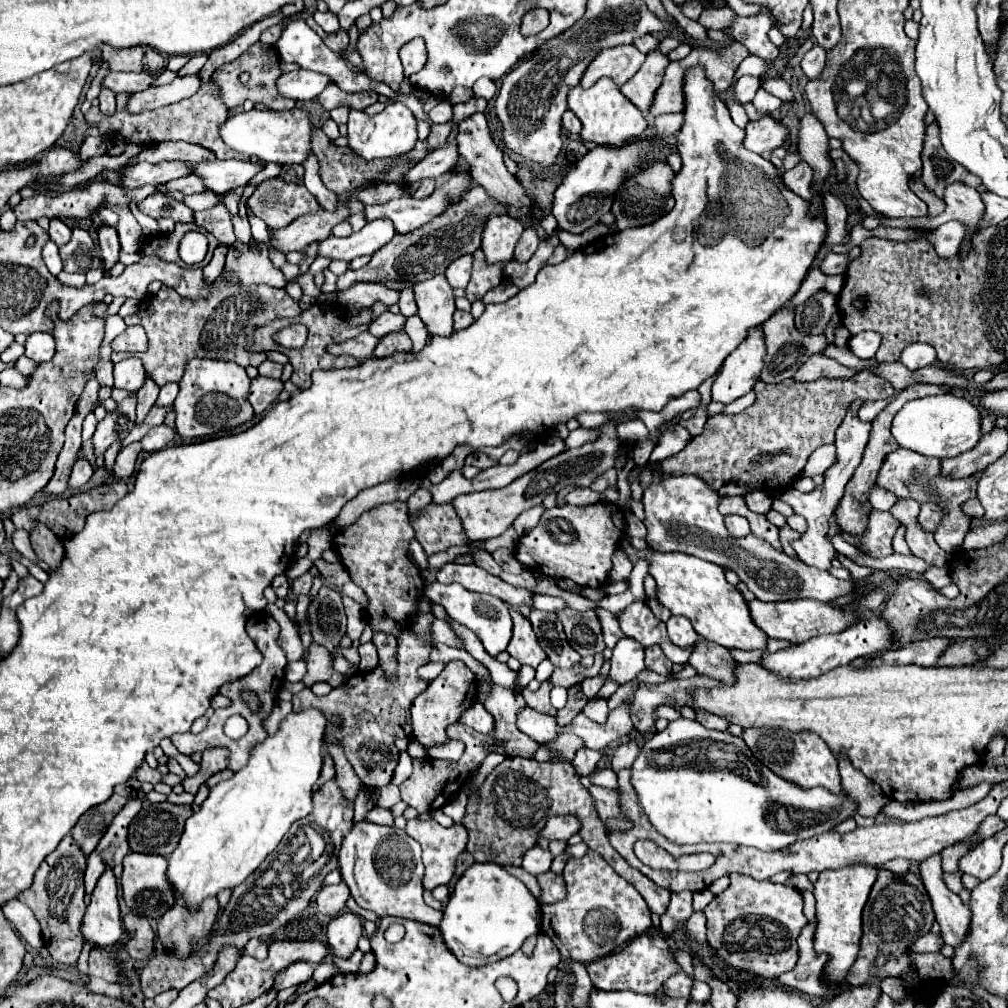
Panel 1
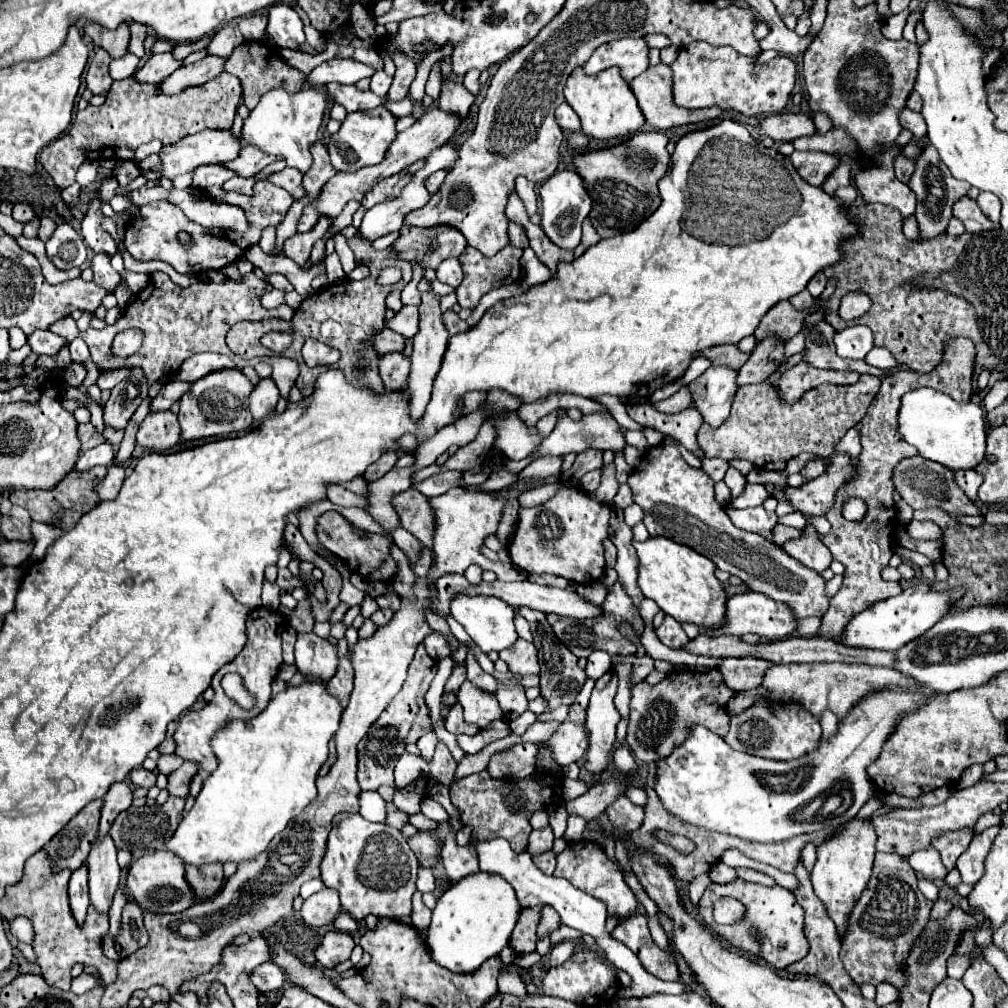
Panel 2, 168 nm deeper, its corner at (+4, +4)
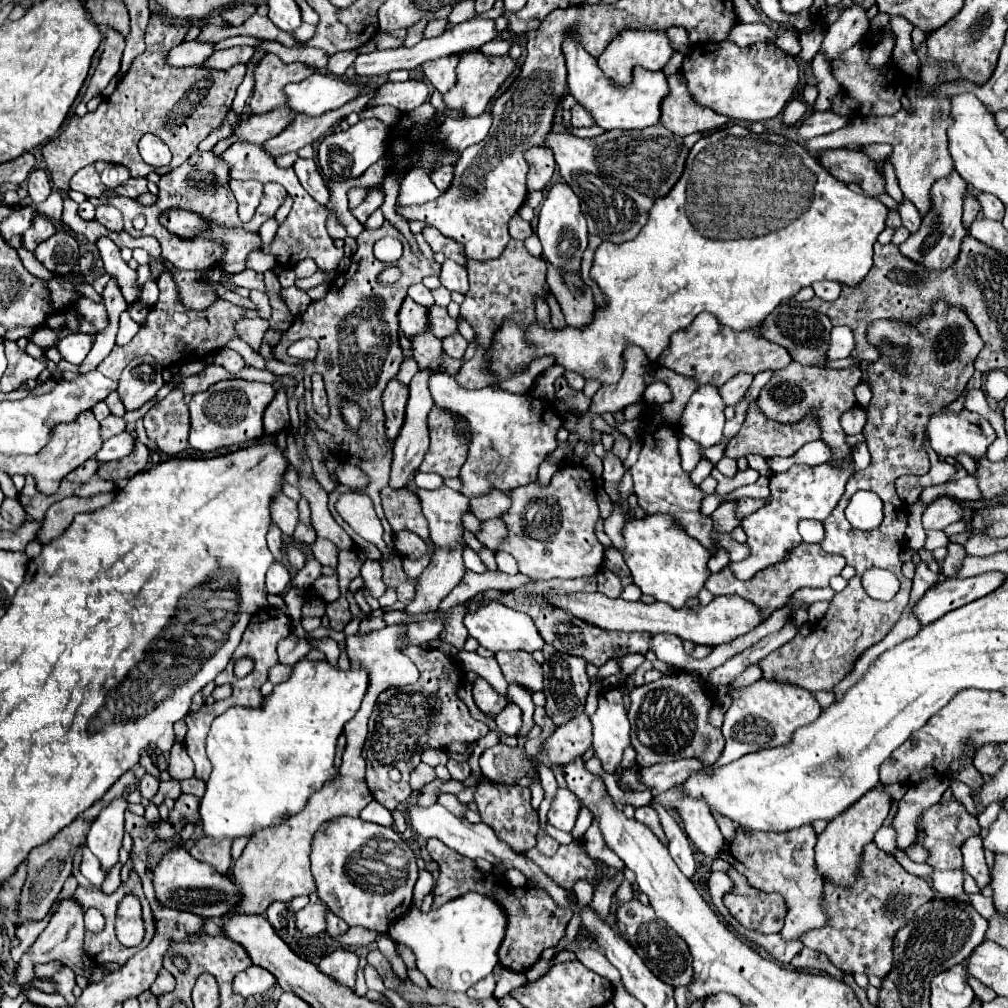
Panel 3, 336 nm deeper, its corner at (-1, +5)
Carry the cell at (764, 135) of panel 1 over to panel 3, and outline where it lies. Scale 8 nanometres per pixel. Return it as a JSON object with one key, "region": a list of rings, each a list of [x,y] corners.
{"region":[[[827,110],[827,112],[813,112],[809,118],[803,120],[803,124],[799,126],[799,134],[809,140],[809,138],[815,138],[815,136],[821,136],[821,134],[829,134],[829,132],[835,132],[843,126],[847,126],[849,118],[847,116],[841,116],[833,110]]]}

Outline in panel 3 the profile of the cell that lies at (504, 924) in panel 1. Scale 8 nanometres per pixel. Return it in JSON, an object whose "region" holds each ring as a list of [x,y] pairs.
{"region":[[[469,892],[463,898],[455,898],[441,908],[431,910],[429,914],[411,908],[403,918],[395,922],[395,926],[391,924],[387,932],[391,938],[395,938],[397,944],[411,948],[415,954],[417,970],[425,974],[433,988],[467,992],[467,988],[493,972],[505,926],[507,916],[497,902],[483,894]]]}

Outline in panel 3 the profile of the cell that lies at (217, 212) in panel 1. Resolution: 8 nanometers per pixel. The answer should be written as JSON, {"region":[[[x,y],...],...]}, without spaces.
{"region":[[[231,180],[231,190],[237,196],[239,218],[243,222],[251,220],[263,196],[263,184],[255,180],[249,180],[249,182]]]}

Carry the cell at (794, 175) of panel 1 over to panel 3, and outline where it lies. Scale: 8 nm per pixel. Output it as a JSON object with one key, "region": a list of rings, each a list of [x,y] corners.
{"region":[[[839,148],[819,152],[819,160],[841,182],[857,182],[867,196],[885,194],[885,176],[879,170],[879,162],[867,154]]]}

